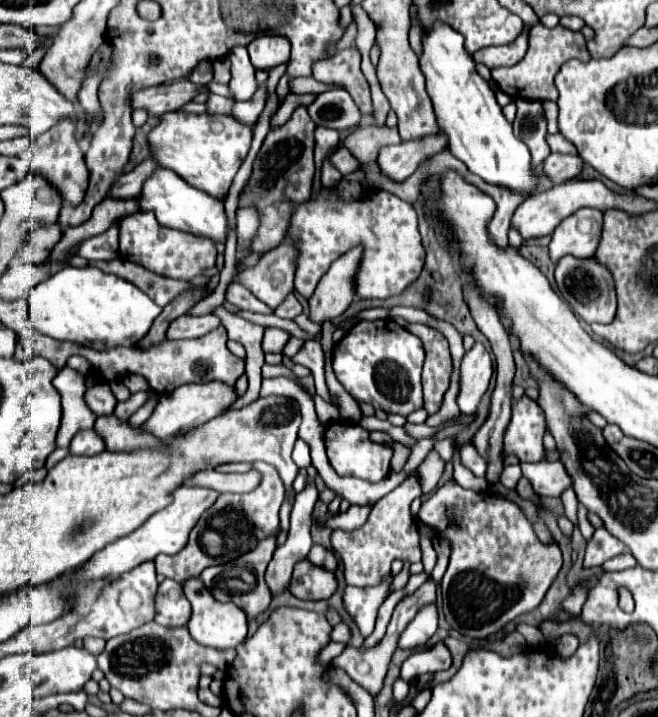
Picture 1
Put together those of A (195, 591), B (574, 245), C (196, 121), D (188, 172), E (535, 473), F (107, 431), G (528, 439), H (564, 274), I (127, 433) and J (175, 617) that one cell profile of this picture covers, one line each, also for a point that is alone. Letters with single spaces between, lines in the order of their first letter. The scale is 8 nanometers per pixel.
A
B
C D
E
F I
G
H
J

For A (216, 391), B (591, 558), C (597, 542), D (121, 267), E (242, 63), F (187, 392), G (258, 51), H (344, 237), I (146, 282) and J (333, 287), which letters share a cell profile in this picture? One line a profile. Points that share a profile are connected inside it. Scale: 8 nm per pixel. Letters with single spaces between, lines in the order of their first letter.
A F
B C
D I
E
G
H
J

